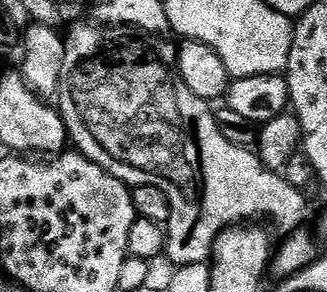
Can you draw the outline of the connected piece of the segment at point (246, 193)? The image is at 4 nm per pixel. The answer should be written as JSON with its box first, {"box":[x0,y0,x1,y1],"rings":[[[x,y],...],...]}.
{"box":[58,24,308,267],"rings":[[[91,24],[92,26],[76,26],[73,28],[69,34],[65,33],[63,35],[64,39],[64,55],[62,56],[62,72],[60,73],[60,85],[58,87],[58,99],[60,98],[60,102],[58,101],[58,109],[60,115],[64,118],[64,123],[66,124],[66,128],[68,129],[68,137],[70,139],[71,145],[75,147],[79,153],[85,154],[87,158],[91,160],[94,164],[98,164],[107,174],[110,176],[114,176],[119,182],[124,183],[125,186],[129,188],[135,188],[138,186],[153,186],[154,188],[158,188],[164,193],[165,196],[168,197],[168,220],[166,226],[166,258],[168,256],[169,260],[172,261],[171,265],[173,267],[177,266],[185,266],[186,264],[198,264],[199,262],[208,262],[212,256],[212,245],[216,242],[216,237],[222,233],[224,230],[230,229],[232,226],[238,226],[241,224],[252,224],[255,223],[257,220],[264,220],[260,218],[269,218],[270,221],[273,222],[274,225],[277,226],[278,229],[284,230],[283,232],[291,232],[294,230],[299,230],[301,227],[305,225],[304,221],[308,218],[308,202],[304,199],[305,191],[298,187],[294,187],[293,184],[287,182],[284,179],[283,173],[268,170],[263,164],[262,160],[260,159],[259,153],[253,152],[252,154],[248,151],[249,147],[247,145],[232,142],[228,139],[228,137],[224,134],[223,128],[220,126],[217,115],[214,113],[212,114],[213,107],[209,105],[209,103],[203,102],[201,98],[198,96],[194,96],[194,92],[190,92],[190,88],[186,88],[186,84],[180,79],[179,73],[177,73],[176,69],[178,66],[178,50],[177,47],[174,45],[171,46],[168,42],[163,42],[163,37],[160,36],[149,36],[143,32],[137,32],[135,29],[129,28],[127,26],[110,26],[107,24]]]}

